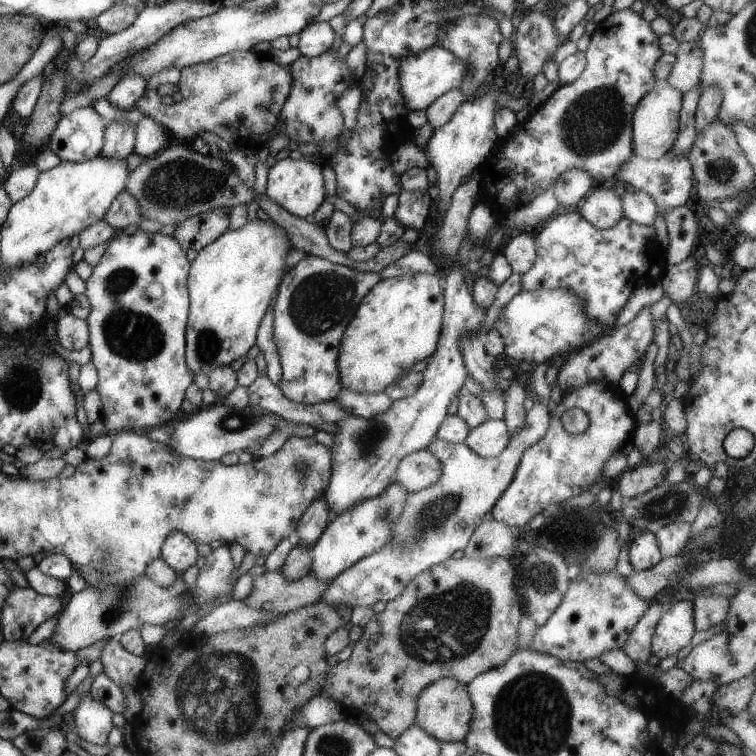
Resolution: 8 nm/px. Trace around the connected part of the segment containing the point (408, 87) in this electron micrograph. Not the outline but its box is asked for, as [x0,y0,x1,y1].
[400,45,469,111]

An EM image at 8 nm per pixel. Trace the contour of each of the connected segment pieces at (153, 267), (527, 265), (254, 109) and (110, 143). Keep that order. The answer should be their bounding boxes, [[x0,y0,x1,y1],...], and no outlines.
[[86,231,193,434],[504,231,538,275],[133,49,293,145],[98,121,136,158]]

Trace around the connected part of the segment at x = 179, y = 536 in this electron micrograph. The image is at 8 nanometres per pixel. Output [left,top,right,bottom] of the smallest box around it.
[159,530,199,574]

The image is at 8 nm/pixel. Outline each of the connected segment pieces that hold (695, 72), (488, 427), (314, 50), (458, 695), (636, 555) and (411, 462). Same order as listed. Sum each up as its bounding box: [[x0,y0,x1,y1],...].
[[666,40,704,93],[464,419,510,457],[298,22,336,58],[414,679,473,743],[630,532,662,571],[394,449,442,493]]

